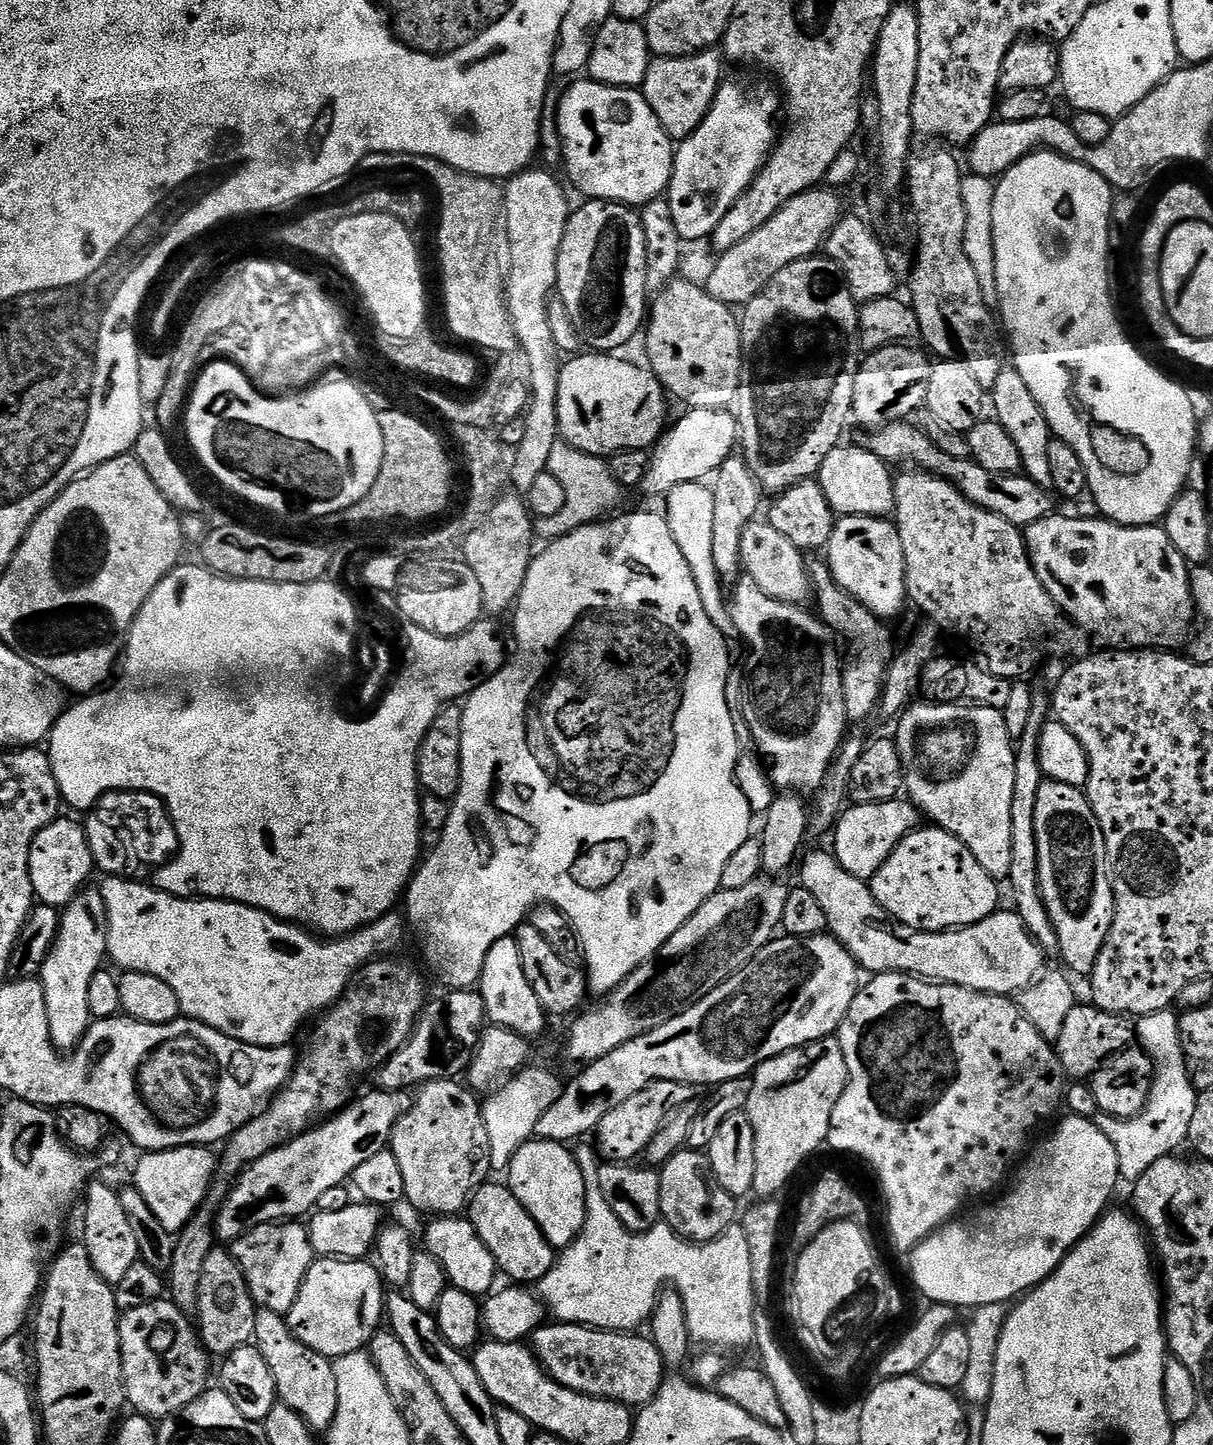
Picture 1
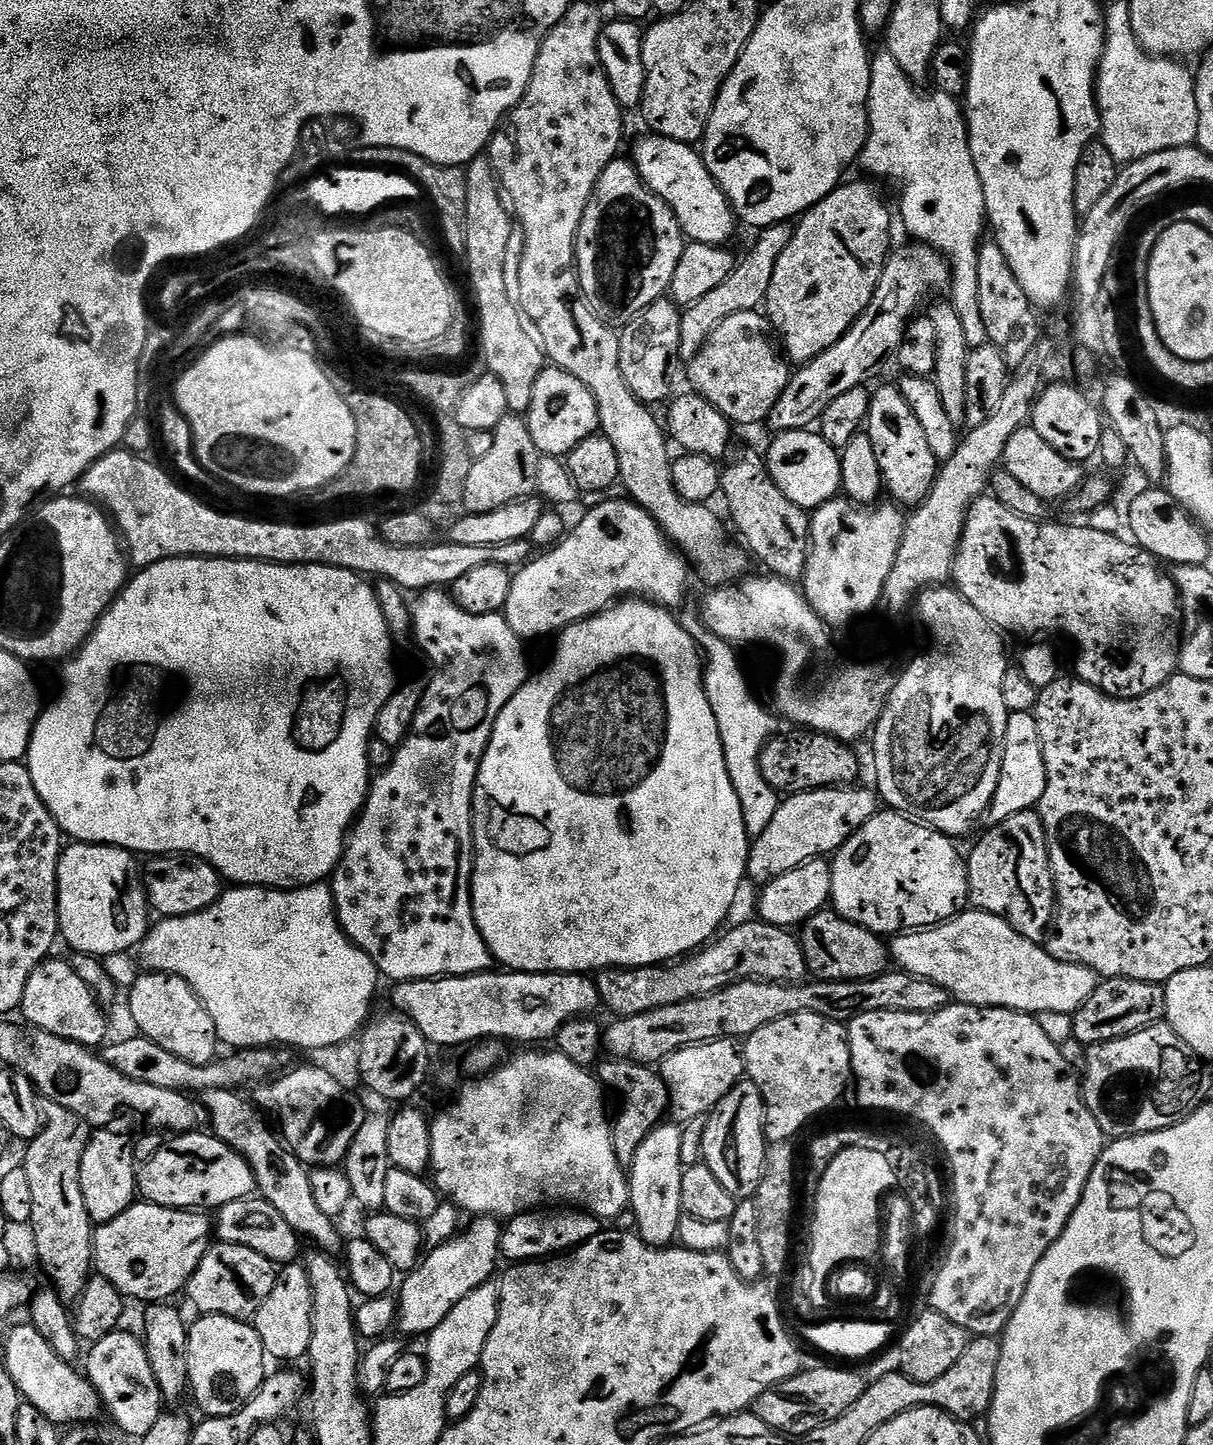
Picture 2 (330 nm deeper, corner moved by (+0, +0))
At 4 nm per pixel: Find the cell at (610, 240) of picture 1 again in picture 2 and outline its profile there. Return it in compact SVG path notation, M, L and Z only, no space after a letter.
M617 158L602 170L588 199L582 222L576 235L574 267L580 280L580 295L598 319L609 326L623 326L633 320L646 306L661 299L671 289L678 258L682 258L686 237L680 230L676 216L640 180L631 159Z

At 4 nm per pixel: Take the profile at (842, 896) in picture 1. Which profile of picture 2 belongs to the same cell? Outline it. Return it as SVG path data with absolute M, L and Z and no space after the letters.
M965 910L934 928L893 935L890 956L897 969L930 978L948 991L953 1001L979 1008L1012 1008L1035 1014L1046 1010L1075 1014L1094 994L1096 973L1081 964L1058 962L1047 947L1019 936L1002 918L989 912Z

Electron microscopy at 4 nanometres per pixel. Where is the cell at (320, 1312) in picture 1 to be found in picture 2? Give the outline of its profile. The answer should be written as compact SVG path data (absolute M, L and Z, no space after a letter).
M303 1263L285 1264L277 1271L274 1290L270 1290L270 1298L256 1312L254 1327L271 1359L273 1356L276 1360L303 1361L307 1357L312 1333L312 1291Z

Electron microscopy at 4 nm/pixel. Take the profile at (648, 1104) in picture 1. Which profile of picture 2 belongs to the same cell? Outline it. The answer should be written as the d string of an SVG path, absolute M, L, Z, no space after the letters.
M736 1040L692 1044L689 1048L670 1054L659 1065L658 1071L668 1087L671 1111L684 1116L685 1121L699 1116L707 1117L746 1076L744 1054Z

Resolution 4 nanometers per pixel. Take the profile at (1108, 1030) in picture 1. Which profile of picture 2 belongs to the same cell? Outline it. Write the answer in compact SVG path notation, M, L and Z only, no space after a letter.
M1104 978L1097 983L1094 994L1090 994L1090 998L1086 998L1086 1002L1082 1002L1080 1009L1073 1015L1072 1039L1085 1046L1114 1042L1149 1028L1152 1024L1161 1023L1165 1010L1166 994L1161 985L1130 978Z

